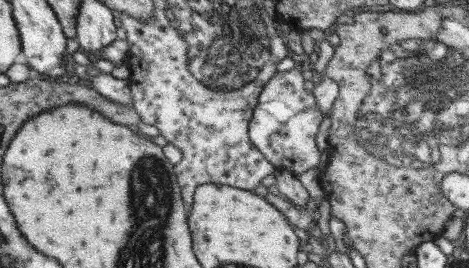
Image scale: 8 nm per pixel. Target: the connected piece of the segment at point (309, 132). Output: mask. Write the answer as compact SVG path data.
M302 71L279 72L262 93L251 122L251 137L279 170L288 168L294 174L302 174L311 168L318 169L321 163L316 135L323 117L312 89L306 87Z

